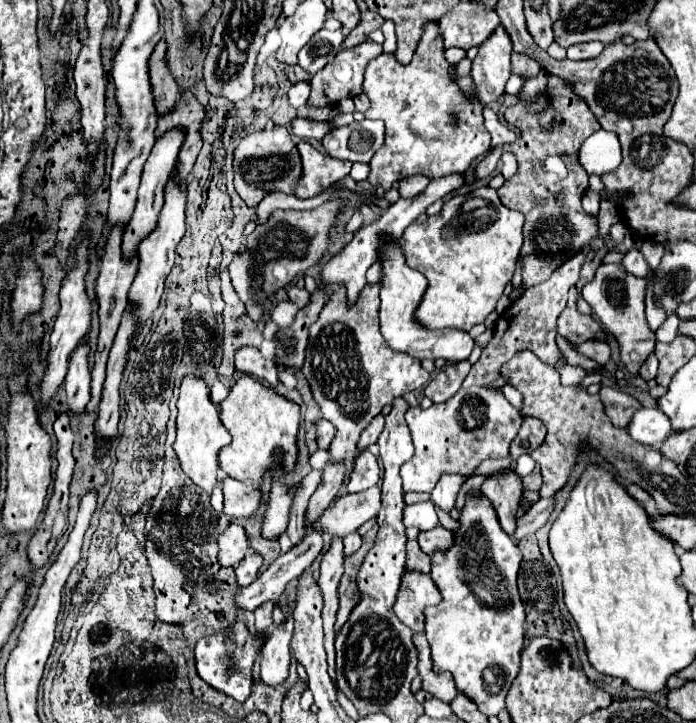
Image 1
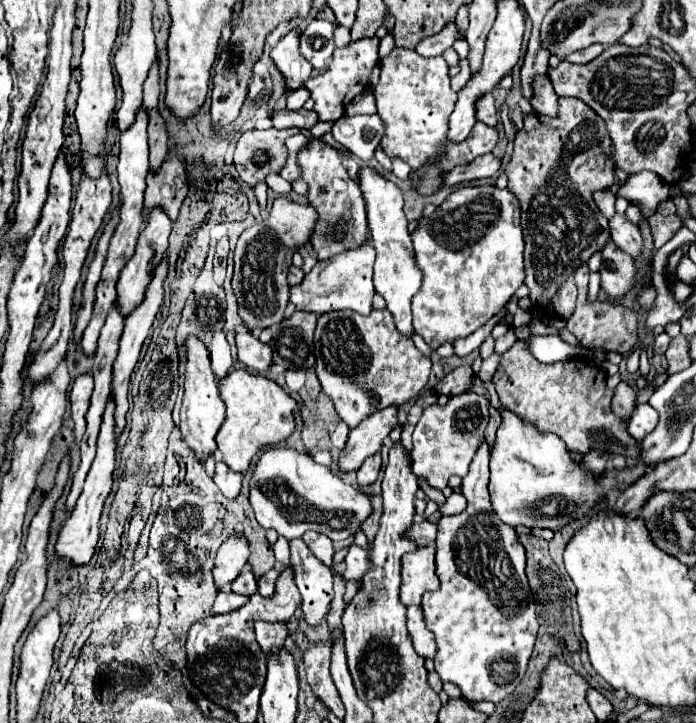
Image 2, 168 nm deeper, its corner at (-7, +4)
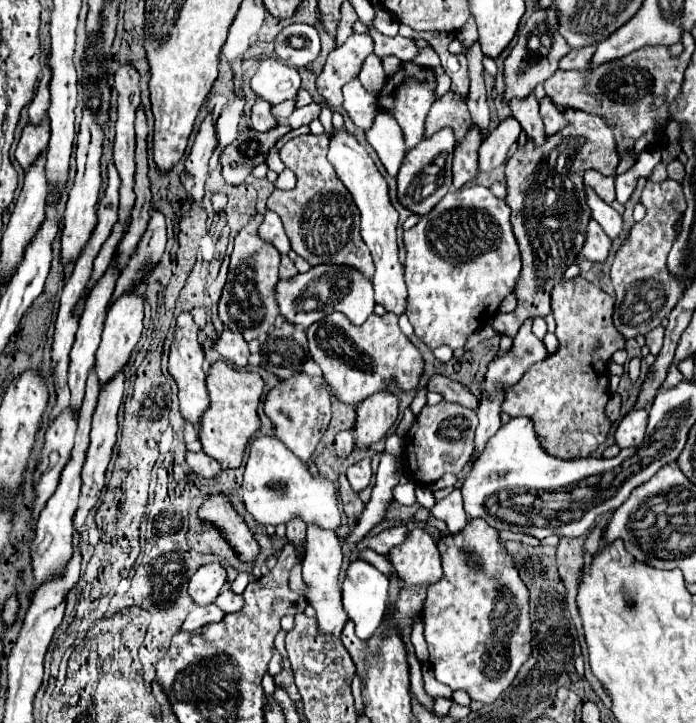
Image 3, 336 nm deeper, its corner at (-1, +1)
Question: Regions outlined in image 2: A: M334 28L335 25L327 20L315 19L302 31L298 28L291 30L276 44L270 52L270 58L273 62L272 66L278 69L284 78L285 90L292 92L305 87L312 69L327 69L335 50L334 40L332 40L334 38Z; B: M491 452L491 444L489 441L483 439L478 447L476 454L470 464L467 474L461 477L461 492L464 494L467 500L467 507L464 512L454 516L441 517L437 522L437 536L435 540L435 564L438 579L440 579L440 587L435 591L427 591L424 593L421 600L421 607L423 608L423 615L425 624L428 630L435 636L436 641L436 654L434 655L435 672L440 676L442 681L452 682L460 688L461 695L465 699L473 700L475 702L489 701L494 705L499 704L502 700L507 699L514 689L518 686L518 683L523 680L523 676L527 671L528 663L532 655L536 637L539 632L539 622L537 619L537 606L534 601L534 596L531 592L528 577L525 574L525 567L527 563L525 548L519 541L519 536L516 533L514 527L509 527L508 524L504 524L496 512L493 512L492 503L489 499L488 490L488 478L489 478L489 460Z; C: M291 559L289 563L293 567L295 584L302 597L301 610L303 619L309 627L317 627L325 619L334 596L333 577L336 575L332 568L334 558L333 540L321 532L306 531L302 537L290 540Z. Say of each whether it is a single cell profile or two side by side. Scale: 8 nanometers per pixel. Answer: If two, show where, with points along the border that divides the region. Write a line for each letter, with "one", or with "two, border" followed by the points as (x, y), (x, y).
A: two, border (300, 30), (297, 41), (299, 53), (313, 68)
B: one
C: two, border (302, 537), (309, 550), (329, 567)

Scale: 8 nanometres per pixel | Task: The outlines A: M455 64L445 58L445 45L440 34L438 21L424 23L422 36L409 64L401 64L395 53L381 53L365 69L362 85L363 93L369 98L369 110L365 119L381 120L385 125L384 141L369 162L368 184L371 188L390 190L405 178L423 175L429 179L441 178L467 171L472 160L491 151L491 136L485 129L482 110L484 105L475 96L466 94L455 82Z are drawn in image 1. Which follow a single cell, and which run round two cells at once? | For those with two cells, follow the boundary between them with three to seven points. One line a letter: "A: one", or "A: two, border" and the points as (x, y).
A: one

